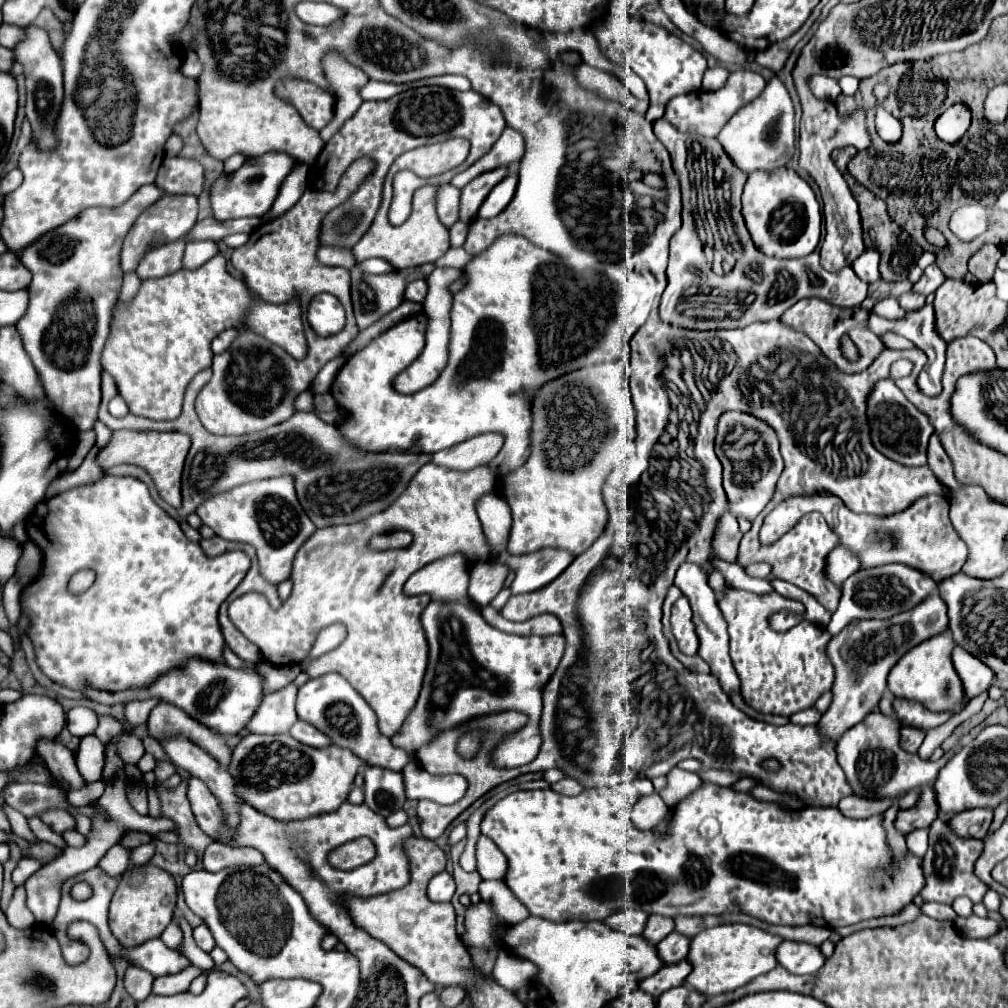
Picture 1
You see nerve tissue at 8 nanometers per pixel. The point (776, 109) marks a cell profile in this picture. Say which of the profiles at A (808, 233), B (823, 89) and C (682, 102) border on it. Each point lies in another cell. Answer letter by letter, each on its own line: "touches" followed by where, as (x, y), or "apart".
A: touches (766, 170)
B: apart
C: touches (739, 109)

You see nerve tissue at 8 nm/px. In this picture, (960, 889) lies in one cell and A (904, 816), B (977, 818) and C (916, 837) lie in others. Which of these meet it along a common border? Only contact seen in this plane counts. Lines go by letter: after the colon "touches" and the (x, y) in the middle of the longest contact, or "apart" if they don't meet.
A: touches (933, 820)
B: touches (958, 835)
C: touches (928, 843)

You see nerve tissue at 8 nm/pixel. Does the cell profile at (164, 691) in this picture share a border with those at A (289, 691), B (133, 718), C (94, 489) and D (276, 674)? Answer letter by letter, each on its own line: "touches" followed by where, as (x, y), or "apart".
A: touches (253, 714)
B: touches (143, 700)
C: touches (157, 678)
D: touches (262, 680)

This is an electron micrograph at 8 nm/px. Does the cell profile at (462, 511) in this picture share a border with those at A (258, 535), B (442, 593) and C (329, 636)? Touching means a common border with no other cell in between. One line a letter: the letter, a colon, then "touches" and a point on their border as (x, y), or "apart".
A: touches (297, 551)
B: touches (424, 567)
C: touches (330, 649)

